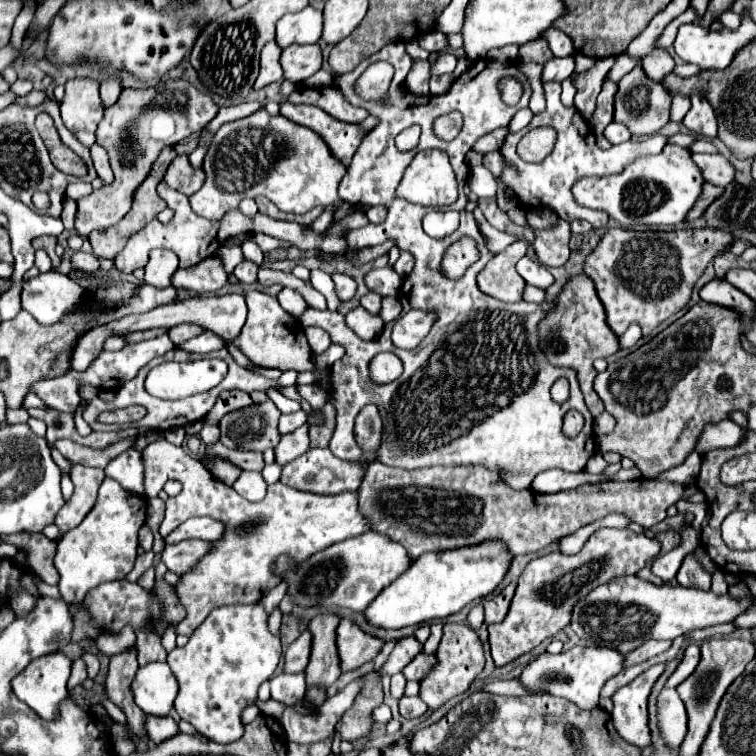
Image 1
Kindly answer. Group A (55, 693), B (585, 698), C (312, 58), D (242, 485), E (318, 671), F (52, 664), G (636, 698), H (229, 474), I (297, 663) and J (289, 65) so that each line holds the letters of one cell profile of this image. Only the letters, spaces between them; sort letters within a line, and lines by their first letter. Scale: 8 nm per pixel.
A F
B
C J
D
E
G
H
I

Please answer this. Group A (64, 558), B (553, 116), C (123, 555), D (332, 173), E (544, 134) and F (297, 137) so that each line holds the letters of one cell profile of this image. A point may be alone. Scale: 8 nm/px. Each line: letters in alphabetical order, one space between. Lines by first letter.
A C
B
D F
E

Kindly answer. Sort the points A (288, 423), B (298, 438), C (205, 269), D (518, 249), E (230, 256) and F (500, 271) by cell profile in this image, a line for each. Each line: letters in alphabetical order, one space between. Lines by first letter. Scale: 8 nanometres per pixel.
A
B
C
D F
E

